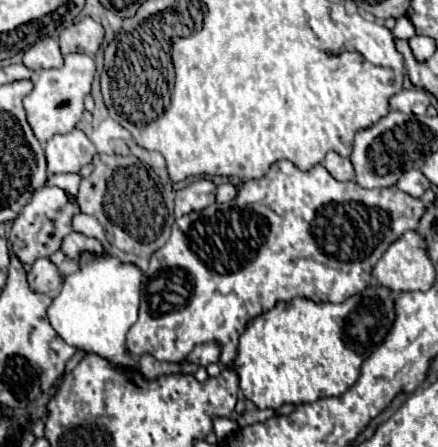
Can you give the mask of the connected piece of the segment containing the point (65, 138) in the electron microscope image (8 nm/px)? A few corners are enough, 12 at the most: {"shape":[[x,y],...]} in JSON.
{"shape":[[80,129],[46,143],[48,173],[78,173],[92,161]]}

